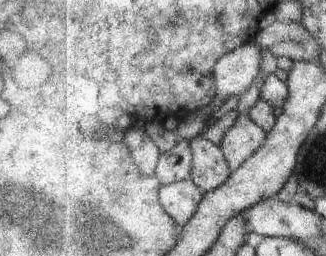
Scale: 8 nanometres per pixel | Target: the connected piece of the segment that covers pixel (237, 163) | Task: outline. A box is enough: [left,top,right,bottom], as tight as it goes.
[221,114,268,171]

